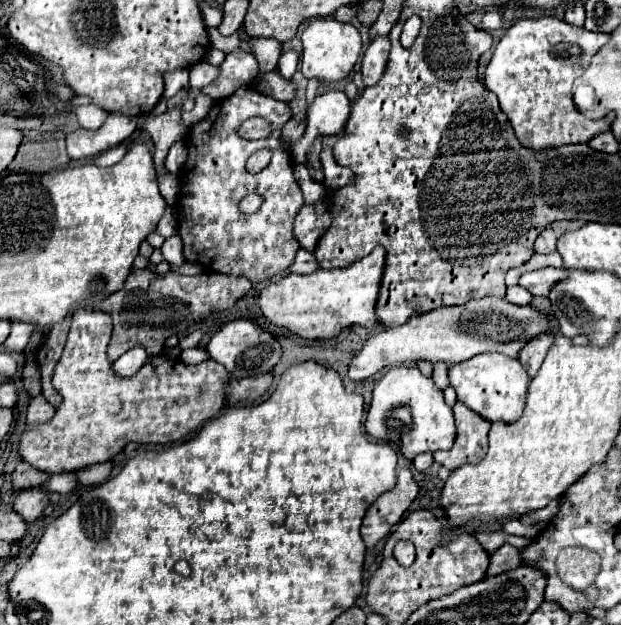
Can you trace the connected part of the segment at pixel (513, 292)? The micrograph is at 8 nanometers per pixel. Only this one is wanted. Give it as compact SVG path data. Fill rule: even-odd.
M514 285L514 287L508 287L506 299L508 299L510 303L514 303L514 305L528 305L528 303L530 303L530 299L532 299L532 295L530 295L524 287Z

